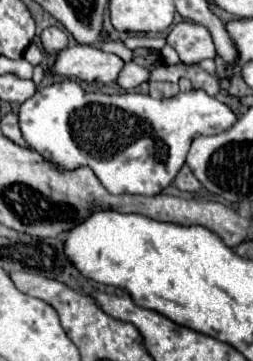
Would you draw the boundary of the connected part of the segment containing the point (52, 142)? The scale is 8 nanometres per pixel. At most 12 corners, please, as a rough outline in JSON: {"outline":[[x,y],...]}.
{"outline":[[39,87],[19,109],[31,149],[87,165],[109,193],[159,195],[199,135],[235,111]]}

